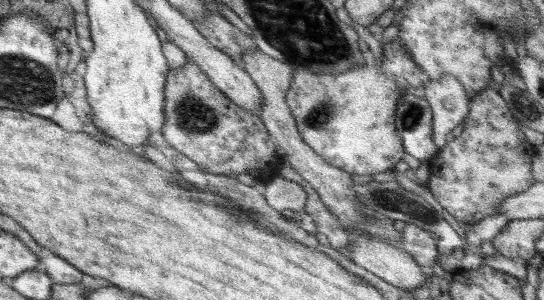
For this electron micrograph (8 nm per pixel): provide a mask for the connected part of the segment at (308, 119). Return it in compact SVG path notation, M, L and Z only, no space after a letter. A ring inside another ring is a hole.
M398 37L393 43L384 45L383 65L354 66L341 74L297 72L294 71L286 103L297 123L297 130L305 144L308 144L325 162L336 166L349 175L372 175L394 170L399 160L406 156L402 138L395 126L395 111L400 96L404 95L406 86L425 86L430 78L425 71L412 59L412 56L404 50L404 44Z

